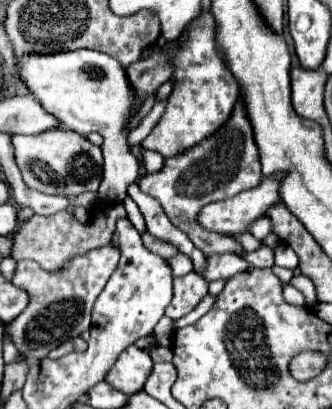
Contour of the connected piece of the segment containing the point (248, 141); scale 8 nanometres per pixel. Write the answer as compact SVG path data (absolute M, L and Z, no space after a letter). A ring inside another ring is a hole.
M238 102L232 112L232 118L222 126L222 130L206 138L202 144L186 150L184 154L168 158L162 170L144 174L138 180L138 186L144 194L150 194L160 202L170 222L178 230L188 234L194 246L200 248L206 258L212 254L224 254L224 252L244 258L242 244L234 238L226 238L222 234L208 232L206 228L202 228L198 222L198 212L210 202L232 198L232 194L240 194L242 190L254 188L260 182L260 178L262 178L262 172L260 172L260 160L258 160L252 128L244 114L242 104Z

